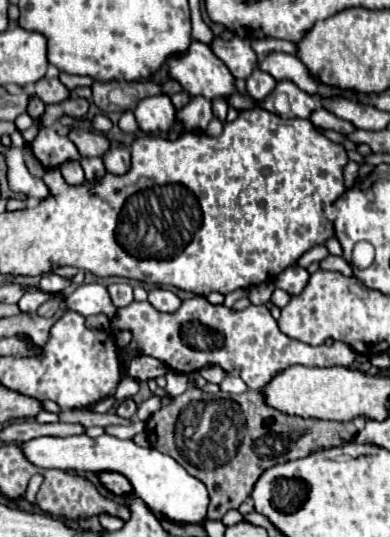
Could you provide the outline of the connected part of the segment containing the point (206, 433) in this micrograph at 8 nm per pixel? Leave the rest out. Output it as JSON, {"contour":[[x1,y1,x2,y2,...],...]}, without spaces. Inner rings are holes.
{"contour":[[189,388,145,422,145,434,149,446,175,458,191,476,207,486,211,498,207,520,221,520,227,510,243,504,261,472,273,464,283,464,317,450,347,444,357,434,357,428,353,422,301,420,299,416,285,416,267,404,261,404,259,390,247,390,243,394,207,394,203,390],[193,406,195,430,191,430,189,436,187,414]]}

